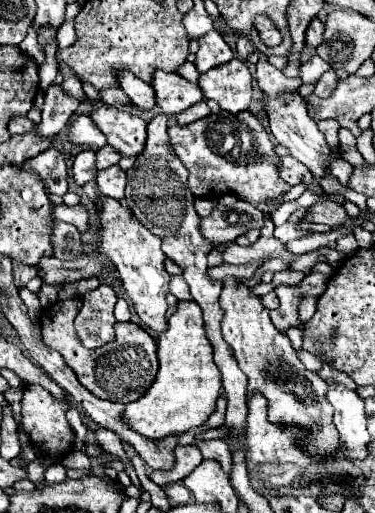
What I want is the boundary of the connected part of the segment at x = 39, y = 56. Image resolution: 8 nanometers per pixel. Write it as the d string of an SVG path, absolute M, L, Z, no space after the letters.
M32 25L28 29L28 35L25 37L24 41L19 45L19 48L31 58L34 62L40 66L45 61L45 51L41 48L37 41L37 33L33 29Z

